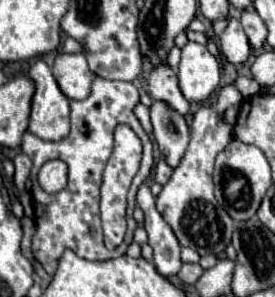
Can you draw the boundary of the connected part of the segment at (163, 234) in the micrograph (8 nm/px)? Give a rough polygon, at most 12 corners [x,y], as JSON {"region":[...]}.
{"region":[[148,185],[136,195],[160,275],[182,267],[180,243]]}

